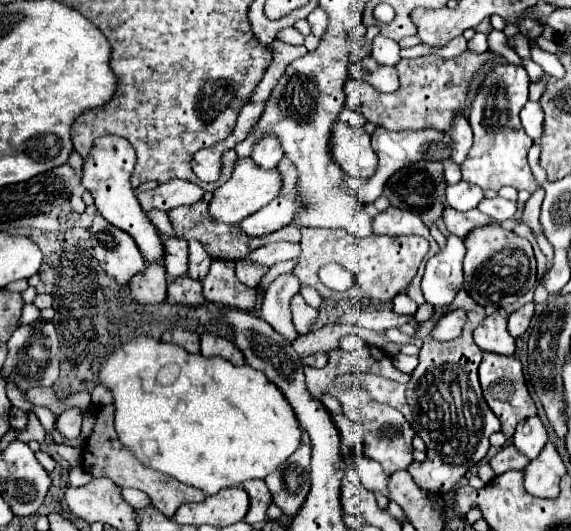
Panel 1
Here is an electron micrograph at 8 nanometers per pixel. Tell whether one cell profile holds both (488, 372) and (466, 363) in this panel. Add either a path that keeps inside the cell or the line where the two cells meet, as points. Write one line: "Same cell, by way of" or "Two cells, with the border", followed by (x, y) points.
Two cells, with the border (482, 353), (482, 362), (478, 367), (478, 377), (482, 393), (493, 414), (501, 421), (502, 431)

